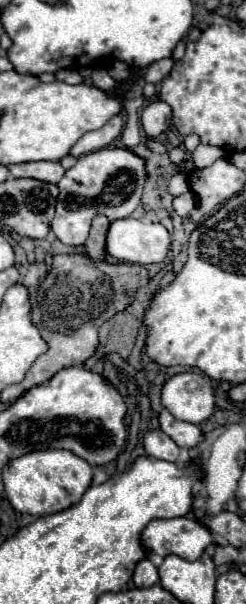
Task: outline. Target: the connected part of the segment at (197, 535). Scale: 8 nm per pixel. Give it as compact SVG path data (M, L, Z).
M183 516L151 520L151 524L141 532L141 542L151 554L177 554L185 560L197 560L213 542L213 536L201 522Z

